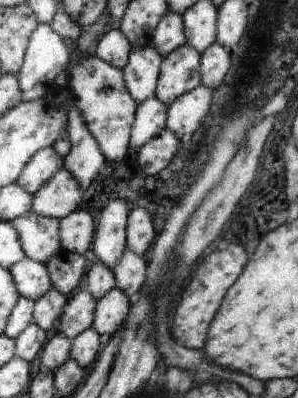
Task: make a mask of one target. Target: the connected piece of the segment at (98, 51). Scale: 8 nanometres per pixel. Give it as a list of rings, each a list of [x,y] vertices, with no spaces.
[[[119,28],[110,30],[102,36],[96,44],[94,54],[106,63],[122,69],[128,65],[132,49],[132,43]]]

